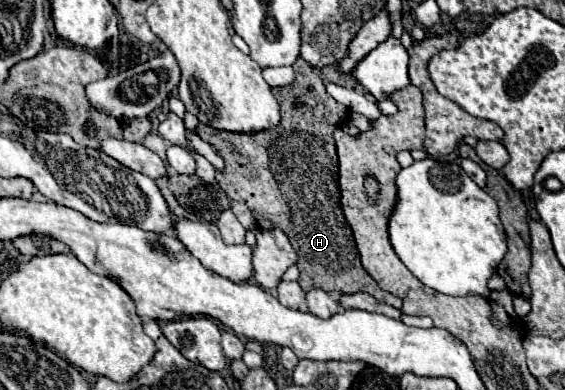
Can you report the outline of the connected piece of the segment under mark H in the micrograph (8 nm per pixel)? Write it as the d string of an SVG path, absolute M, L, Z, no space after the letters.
M299 59L295 63L295 71L299 71L299 73L291 85L273 89L273 95L277 97L277 103L281 107L281 125L279 127L271 127L271 129L265 129L259 133L245 135L245 133L215 131L207 125L197 125L195 133L201 139L205 139L211 147L215 147L217 153L225 161L223 173L215 173L215 179L233 201L245 203L251 209L251 213L257 221L257 227L283 229L283 233L289 237L293 249L299 255L297 267L301 271L299 285L303 291L309 291L311 287L319 287L327 293L329 291L341 291L341 293L363 291L363 293L373 295L381 303L401 309L401 299L383 291L363 269L351 227L345 221L343 209L339 205L339 183L337 183L339 181L339 163L337 163L337 149L333 147L335 145L333 131L339 129L343 121L347 121L349 109L325 93L325 85L323 85L321 77L303 59Z

